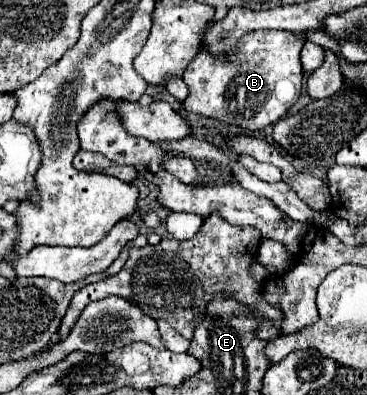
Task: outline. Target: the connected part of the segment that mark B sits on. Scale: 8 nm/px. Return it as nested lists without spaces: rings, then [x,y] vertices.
[[[251,31],[251,35],[243,37],[239,51],[235,51],[231,59],[213,57],[201,47],[199,55],[195,55],[183,73],[183,81],[189,87],[189,97],[183,101],[183,107],[189,113],[213,117],[225,125],[261,131],[285,117],[301,95],[303,69],[299,51],[305,37],[291,35],[291,31]]]

